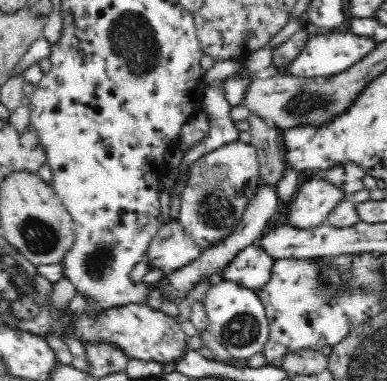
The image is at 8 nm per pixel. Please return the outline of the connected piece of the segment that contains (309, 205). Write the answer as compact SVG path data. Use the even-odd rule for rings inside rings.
M310 179L294 193L286 206L284 225L311 229L326 223L330 211L342 198L342 190L322 179Z

